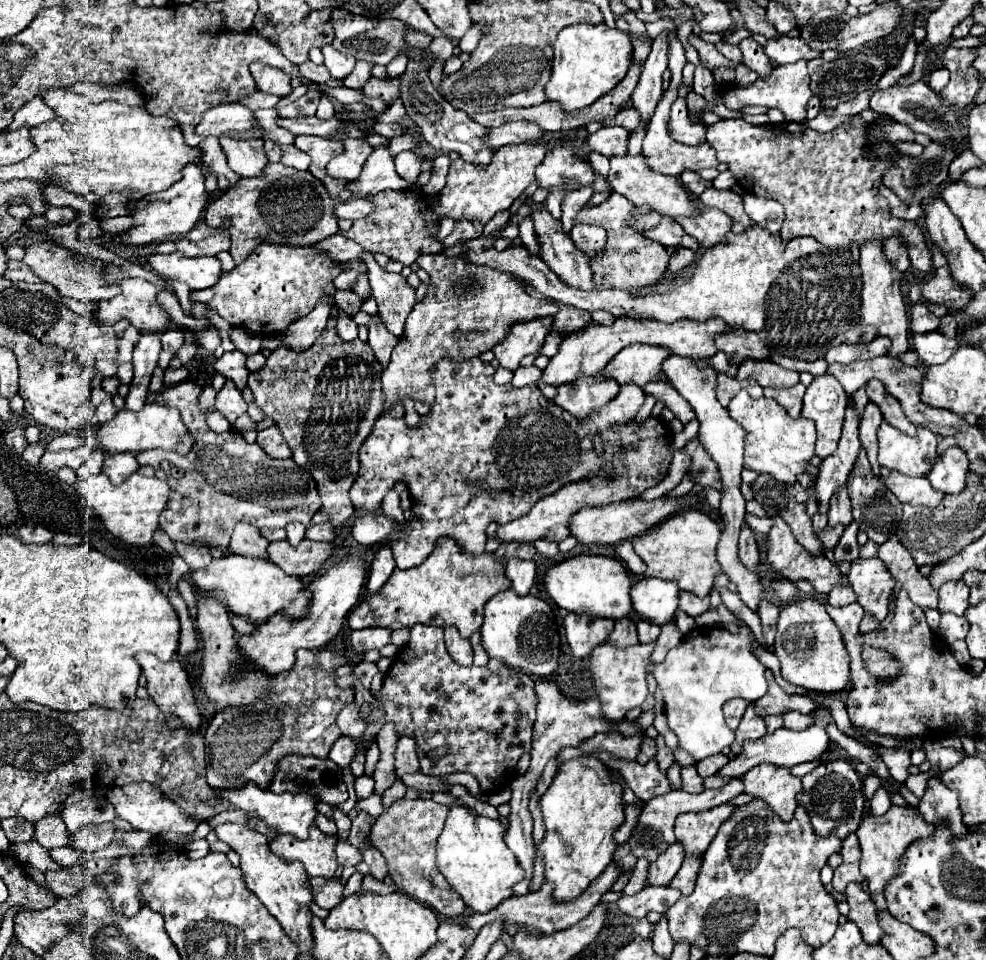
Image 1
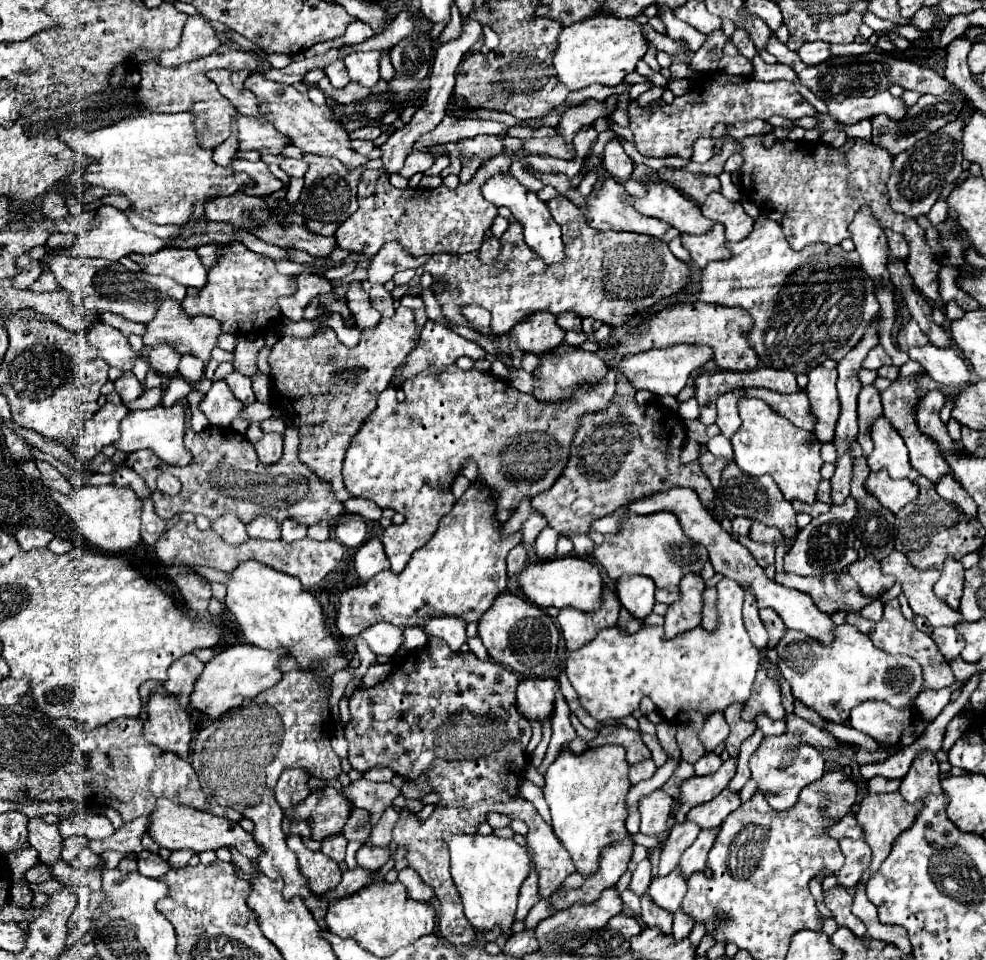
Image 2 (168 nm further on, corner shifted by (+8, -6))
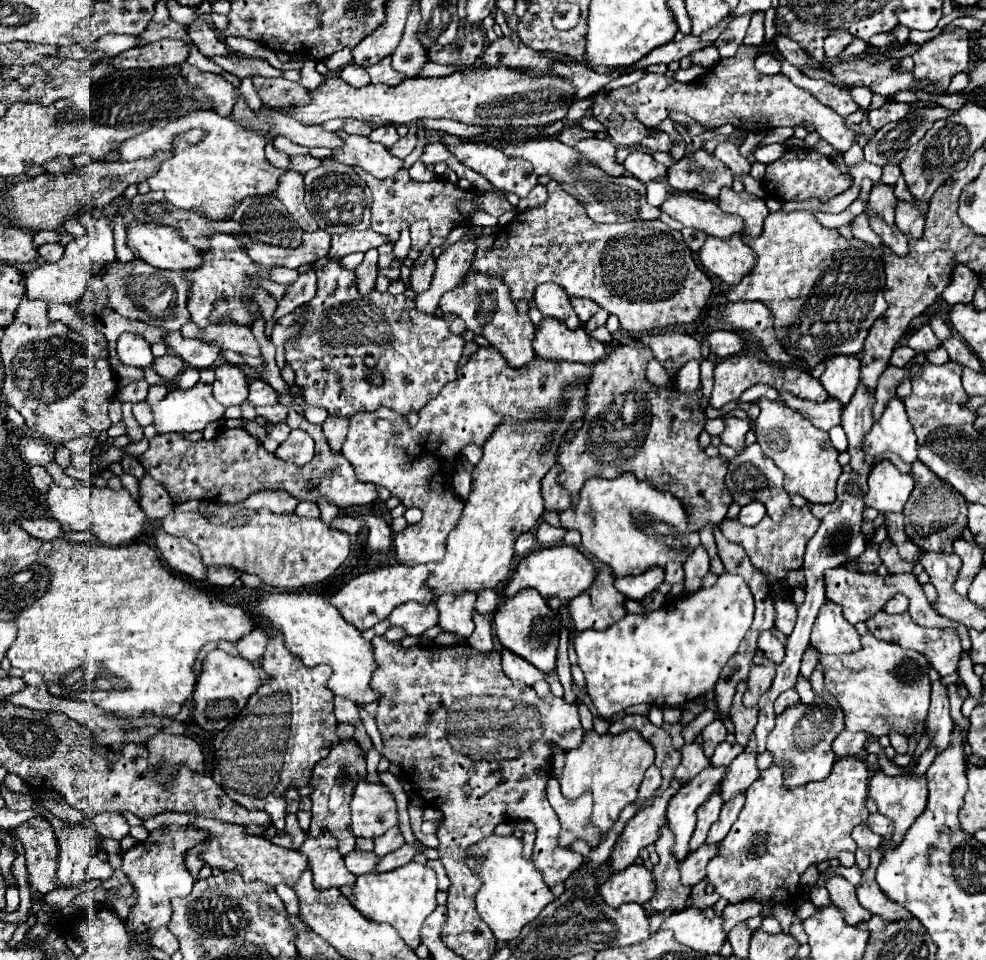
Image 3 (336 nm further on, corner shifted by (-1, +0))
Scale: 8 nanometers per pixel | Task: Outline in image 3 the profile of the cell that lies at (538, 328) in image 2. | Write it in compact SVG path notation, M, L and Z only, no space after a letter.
M539 284L539 288L535 288L535 302L543 316L553 316L565 322L569 328L581 326L575 310L571 308L567 292L563 292L563 288L559 288L557 284Z

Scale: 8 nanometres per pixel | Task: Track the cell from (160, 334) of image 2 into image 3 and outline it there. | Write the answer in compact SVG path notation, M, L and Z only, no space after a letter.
M193 322L185 324L181 334L185 338L199 338L209 344L217 344L223 350L233 350L237 354L247 354L247 356L261 356L261 346L257 344L255 336L251 334L249 326L239 326L239 324L225 324L225 326L207 326L199 328Z

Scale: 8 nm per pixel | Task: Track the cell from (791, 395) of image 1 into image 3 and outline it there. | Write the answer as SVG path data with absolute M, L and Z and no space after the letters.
M781 392L785 404L789 404L793 410L801 412L807 420L811 420L811 424L823 432L829 432L833 426L841 424L841 408L843 404L839 404L839 400L829 398L827 402L807 402L807 400L799 400L787 392Z

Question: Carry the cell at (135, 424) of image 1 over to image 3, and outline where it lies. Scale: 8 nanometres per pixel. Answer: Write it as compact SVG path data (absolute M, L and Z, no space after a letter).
M197 382L187 390L171 390L151 412L159 434L203 432L207 424L223 418L225 408L213 398L211 384Z

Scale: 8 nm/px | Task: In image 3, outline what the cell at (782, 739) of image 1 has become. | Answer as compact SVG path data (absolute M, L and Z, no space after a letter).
M709 766L701 770L693 780L689 780L669 802L667 806L667 822L671 832L675 834L675 848L671 848L671 854L679 860L679 864L689 854L689 838L695 830L697 814L695 810L711 796L715 786L723 780L727 768L715 768Z

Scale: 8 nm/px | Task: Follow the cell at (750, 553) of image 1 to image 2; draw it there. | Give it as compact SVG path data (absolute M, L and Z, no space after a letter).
M736 516L736 518L732 518L732 532L738 534L738 536L748 536L748 532L750 532L750 524L752 524L750 518Z

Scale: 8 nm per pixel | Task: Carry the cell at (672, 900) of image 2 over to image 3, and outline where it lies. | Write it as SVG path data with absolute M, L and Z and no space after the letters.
M701 844L695 852L691 852L685 862L679 866L681 882L685 886L695 886L705 878L705 866L711 858L719 854L719 844Z

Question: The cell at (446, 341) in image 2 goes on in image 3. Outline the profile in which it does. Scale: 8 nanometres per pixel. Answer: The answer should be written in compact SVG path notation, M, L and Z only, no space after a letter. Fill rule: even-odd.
M367 250L363 262L355 268L359 290L355 284L355 272L341 266L341 260L327 260L319 258L309 264L309 268L317 274L317 294L305 306L301 316L295 320L299 322L301 332L295 338L285 340L285 360L295 372L295 384L301 388L301 396L309 406L321 406L331 416L351 418L357 412L375 412L381 406L393 408L397 414L407 416L409 412L419 412L431 398L439 394L439 390L455 380L457 376L457 362L463 352L463 338L449 332L445 320L437 316L427 316L423 312L415 312L413 298L405 294L381 294L375 288L377 278L377 250ZM407 312L411 316L411 328L401 324L401 314ZM365 358L375 358L375 368L381 376L381 384L371 384L367 380L369 372L365 366Z

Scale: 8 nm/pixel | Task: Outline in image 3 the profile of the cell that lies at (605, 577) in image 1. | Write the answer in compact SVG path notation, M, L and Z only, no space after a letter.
M555 546L555 548L541 548L537 552L531 552L529 556L521 558L515 574L511 576L509 584L503 590L505 598L515 596L515 592L525 590L525 588L535 588L543 598L553 598L557 596L559 600L571 600L577 594L585 592L595 580L595 568L589 562L589 558L585 558L575 546Z

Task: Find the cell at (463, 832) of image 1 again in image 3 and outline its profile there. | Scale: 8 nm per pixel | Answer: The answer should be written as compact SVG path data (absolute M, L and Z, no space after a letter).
M491 834L469 848L471 854L485 856L485 862L477 868L477 874L481 876L483 886L479 888L475 896L475 904L477 904L481 918L491 928L493 936L501 942L509 942L517 938L521 928L527 926L531 920L535 920L539 912L549 902L555 900L549 886L543 882L541 872L535 868L531 860L529 862L523 860L521 850L523 850L523 842L519 838L515 836L503 838L497 834Z

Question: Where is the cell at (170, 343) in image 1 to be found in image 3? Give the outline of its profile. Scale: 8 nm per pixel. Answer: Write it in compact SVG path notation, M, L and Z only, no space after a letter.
M167 354L167 356L163 356L163 358L155 358L153 364L151 364L151 368L153 368L161 378L165 378L167 382L173 382L173 380L181 374L181 370L185 368L185 364L183 364L183 360L181 360L179 356Z

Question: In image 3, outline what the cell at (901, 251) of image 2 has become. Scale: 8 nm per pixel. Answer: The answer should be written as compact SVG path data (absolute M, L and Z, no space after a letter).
M899 200L897 210L895 210L895 224L899 230L909 236L909 238L919 238L923 234L925 226L925 214L911 202Z

